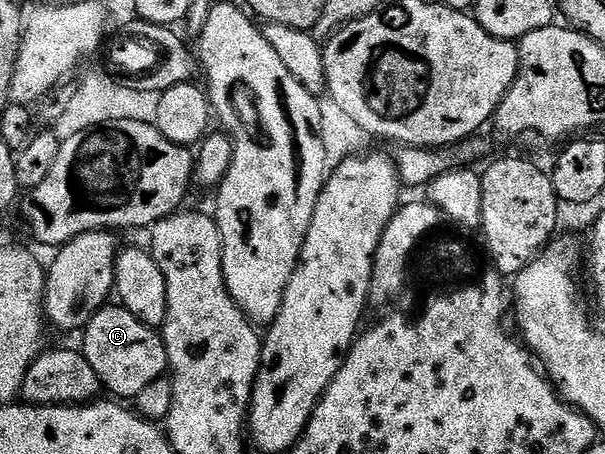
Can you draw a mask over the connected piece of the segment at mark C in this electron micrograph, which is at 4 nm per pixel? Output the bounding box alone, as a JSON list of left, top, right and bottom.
[81,304,168,400]

